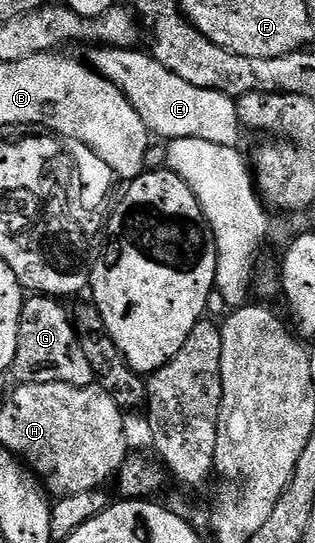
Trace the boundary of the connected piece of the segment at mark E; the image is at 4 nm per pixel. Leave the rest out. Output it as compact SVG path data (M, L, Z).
M97 46L92 51L87 57L89 67L127 97L154 137L159 136L157 138L165 142L179 138L203 138L203 142L215 142L228 148L240 145L243 125L234 97L219 90L207 90L203 86L183 82L179 74L171 74L171 70L167 70L167 66L159 63L148 51L108 46Z

